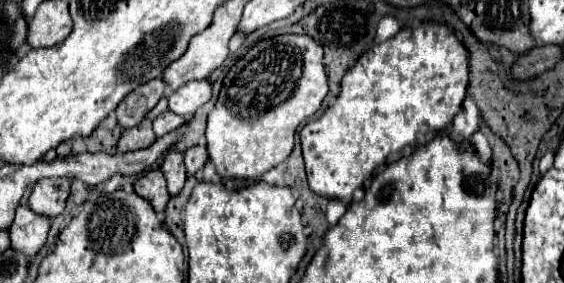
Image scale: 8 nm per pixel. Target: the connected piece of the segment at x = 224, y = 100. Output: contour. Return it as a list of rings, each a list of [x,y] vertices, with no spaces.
[[[284,33],[258,41],[228,71],[206,127],[210,161],[222,179],[256,181],[288,159],[296,129],[320,109],[328,93],[322,57],[322,45],[308,35]]]

